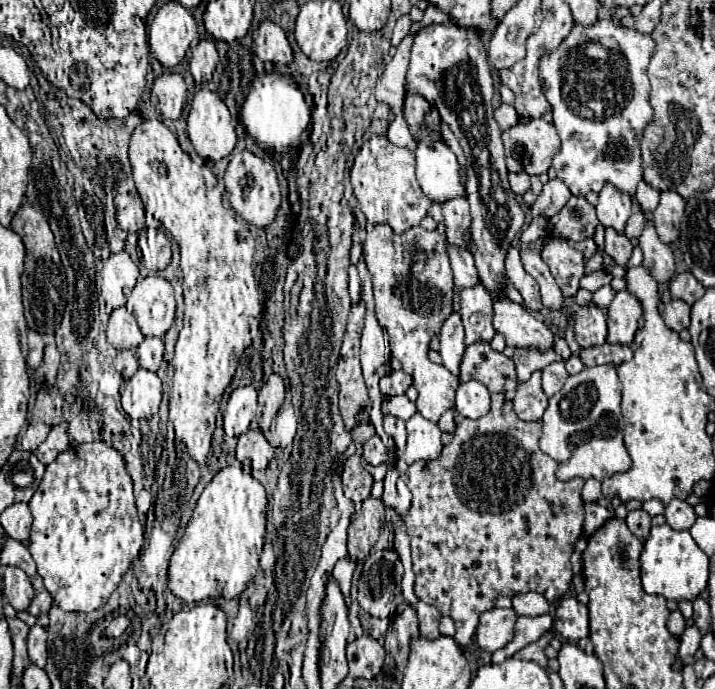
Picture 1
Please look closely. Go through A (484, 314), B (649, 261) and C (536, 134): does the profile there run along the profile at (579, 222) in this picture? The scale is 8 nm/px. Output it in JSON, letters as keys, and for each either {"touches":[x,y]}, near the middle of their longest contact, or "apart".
{"A":"apart","B":"apart","C":"apart"}

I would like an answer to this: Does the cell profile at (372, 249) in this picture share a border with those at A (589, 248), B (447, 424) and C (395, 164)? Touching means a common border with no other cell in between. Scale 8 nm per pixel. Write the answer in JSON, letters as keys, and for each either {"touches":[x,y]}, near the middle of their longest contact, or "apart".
{"A":"apart","B":{"touches":[443,413]},"C":{"touches":[392,228]}}

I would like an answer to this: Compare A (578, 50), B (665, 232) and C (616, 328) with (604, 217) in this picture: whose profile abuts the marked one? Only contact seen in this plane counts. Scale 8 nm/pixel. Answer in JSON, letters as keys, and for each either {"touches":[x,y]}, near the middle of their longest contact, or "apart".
{"A":{"touches":[617,188]},"B":"apart","C":"apart"}

